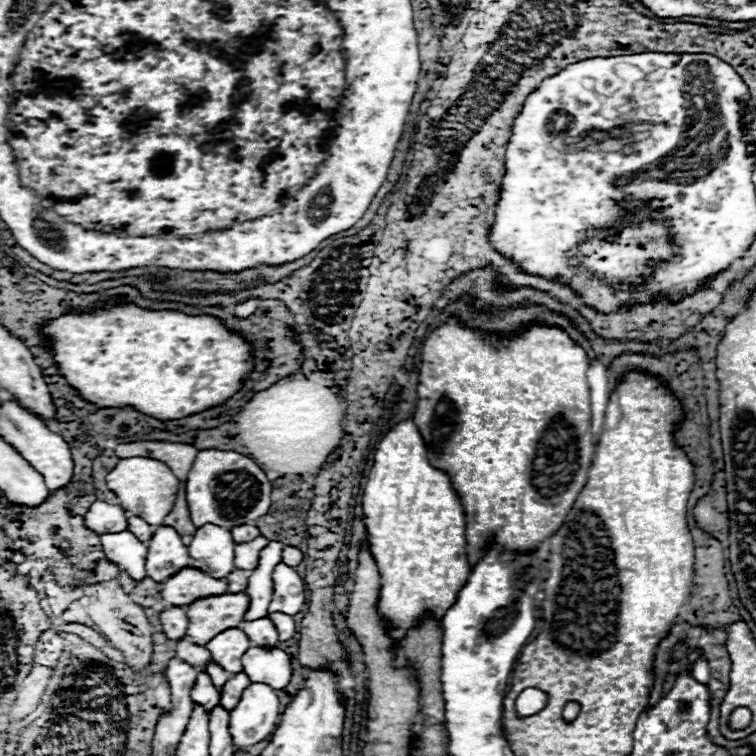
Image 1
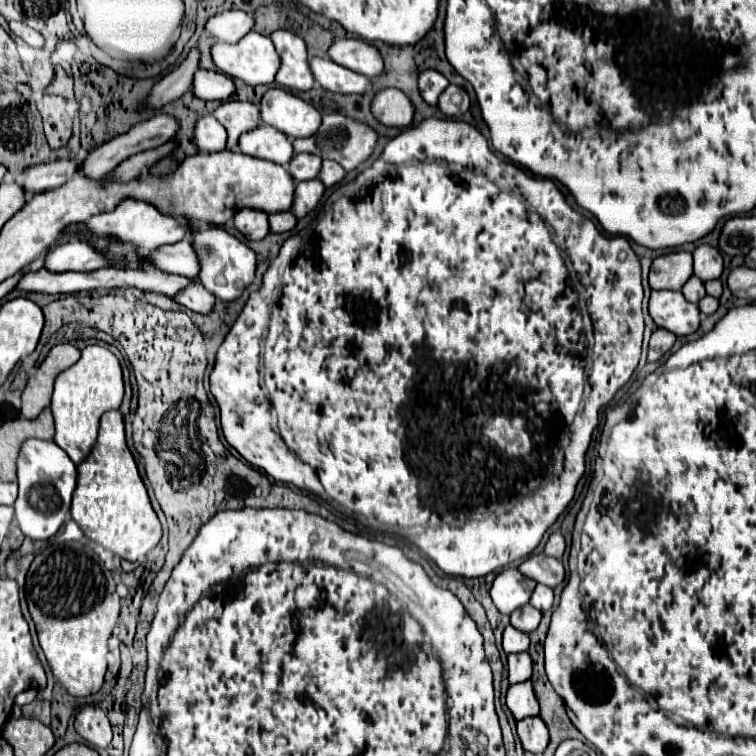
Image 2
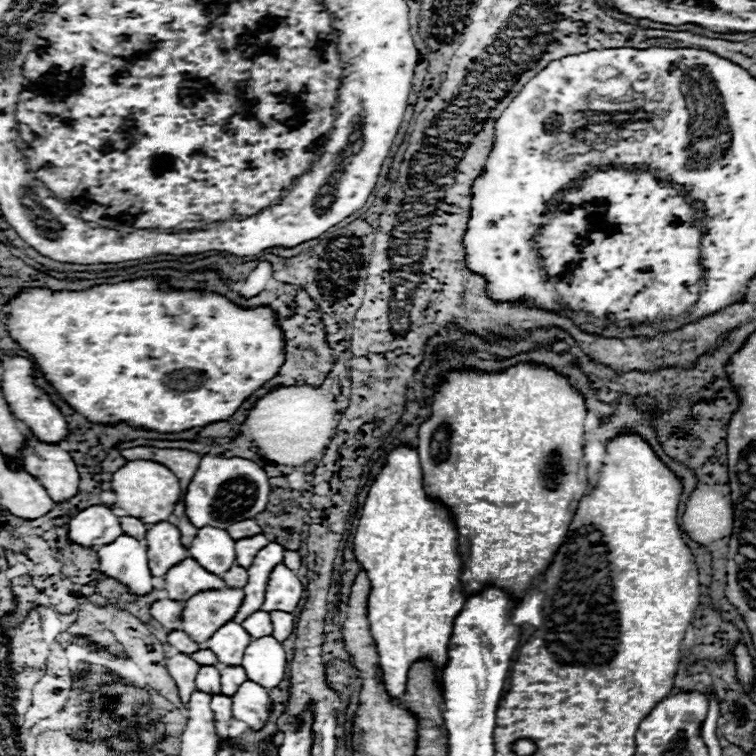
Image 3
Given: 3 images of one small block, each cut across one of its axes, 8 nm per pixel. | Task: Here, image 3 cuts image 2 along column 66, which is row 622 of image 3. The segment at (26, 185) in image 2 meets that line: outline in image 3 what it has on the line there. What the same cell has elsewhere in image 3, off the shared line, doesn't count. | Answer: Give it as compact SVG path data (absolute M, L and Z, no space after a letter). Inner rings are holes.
M164 598L164 600L156 600L150 604L150 616L154 620L158 620L166 630L178 630L182 620L180 620L180 614L182 614L182 602L174 602L170 598Z

